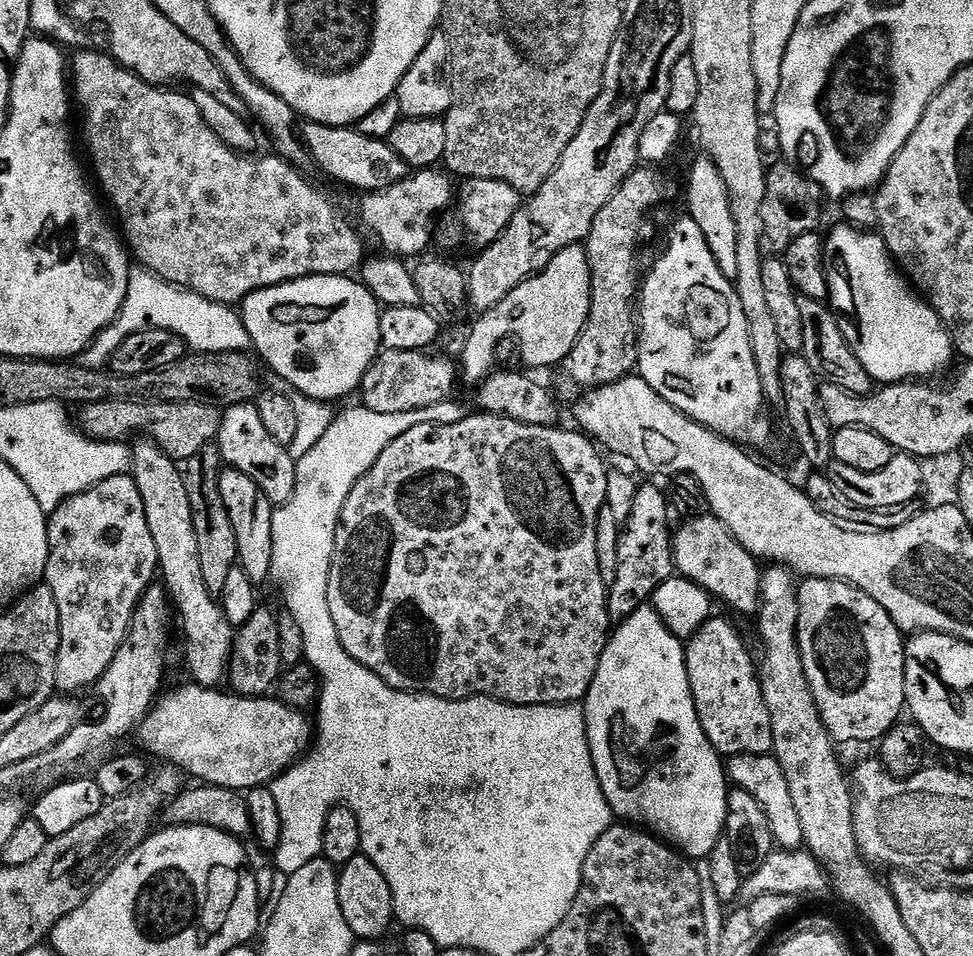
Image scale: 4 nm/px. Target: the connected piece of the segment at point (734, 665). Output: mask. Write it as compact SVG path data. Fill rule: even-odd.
M709 618L687 641L684 661L690 678L692 697L698 710L698 718L702 722L702 730L706 738L710 738L710 742L721 757L769 755L772 752L770 710L766 710L766 702L762 698L760 677L753 653L752 656L748 653L748 648L744 645L744 640L735 626L728 620Z

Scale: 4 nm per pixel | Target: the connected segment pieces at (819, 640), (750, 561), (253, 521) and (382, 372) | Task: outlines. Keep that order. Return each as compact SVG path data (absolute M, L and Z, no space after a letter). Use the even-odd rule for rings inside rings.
M805 579L799 585L798 626L796 641L802 654L802 666L814 694L814 702L822 714L822 722L841 745L855 740L879 741L901 719L904 703L904 645L905 637L890 614L853 584L841 580Z
M711 514L694 516L683 521L684 524L678 527L672 534L672 556L676 560L676 572L681 577L692 580L698 586L705 589L712 598L721 600L724 604L729 604L736 612L755 613L760 607L760 574L761 565L755 556L749 554L734 534L723 524L718 517Z
M225 467L221 471L220 489L222 490L222 502L226 502L226 510L230 514L230 526L234 526L238 566L244 571L246 578L250 578L252 584L263 586L272 576L274 505L268 501L266 494L262 494L262 490L258 490L258 482L254 482L254 478L246 478L246 474L233 468Z
M387 350L381 351L376 357L376 361L370 365L364 375L364 381L358 389L358 396L361 396L363 407L374 410L378 414L402 414L409 412L415 408L429 408L435 404L445 403L449 399L448 396L455 386L456 380L458 384L458 368L455 363L452 364L448 360L443 360L440 356L428 356L427 351L411 352L410 350Z

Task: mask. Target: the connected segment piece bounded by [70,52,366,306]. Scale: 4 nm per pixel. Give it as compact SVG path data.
M80 52L76 57L71 57L70 60L70 80L74 85L74 100L80 103L80 108L84 111L84 140L88 143L88 156L90 159L96 163L96 176L100 179L99 191L105 192L108 195L108 200L110 203L116 207L116 212L120 215L120 220L124 223L124 228L122 227L123 235L126 237L127 247L130 249L131 255L136 256L141 265L147 268L149 272L152 272L156 276L161 276L163 280L168 280L171 284L175 284L177 288L181 290L187 290L191 294L202 294L202 298L210 298L214 302L219 304L227 304L229 306L239 305L245 300L245 298L250 295L251 292L257 292L263 288L269 288L275 284L285 284L287 280L297 280L303 276L343 276L345 274L352 274L357 271L363 265L366 259L366 251L364 252L364 244L360 241L360 236L355 232L354 229L348 225L348 220L343 216L342 213L336 209L336 204L323 192L320 188L315 188L306 177L303 176L301 169L295 164L288 163L280 156L275 154L267 154L268 156L260 156L255 160L255 155L248 154L244 155L239 152L235 152L230 146L226 146L226 142L222 142L222 138L218 138L218 134L214 134L214 130L210 130L210 126L206 126L206 118L202 118L202 114L198 114L198 106L192 101L191 95L185 94L183 96L183 91L180 90L169 90L164 86L157 86L154 84L148 84L144 81L141 76L136 76L134 73L129 72L128 69L122 67L121 64L116 63L112 59L111 55L105 54L104 56L100 52Z

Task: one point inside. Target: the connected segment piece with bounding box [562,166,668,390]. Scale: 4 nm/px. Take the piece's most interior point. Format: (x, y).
(608, 349)

